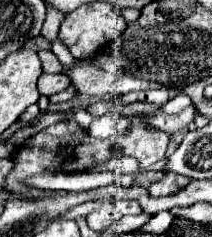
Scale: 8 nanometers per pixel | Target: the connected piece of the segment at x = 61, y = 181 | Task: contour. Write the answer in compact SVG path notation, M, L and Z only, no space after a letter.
M103 171L103 173L61 173L61 175L37 175L29 177L31 187L39 189L51 189L51 191L89 191L97 187L107 187L113 185L117 179L117 173L113 171Z

